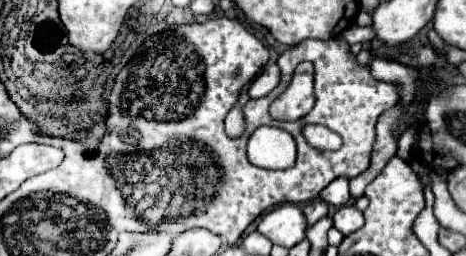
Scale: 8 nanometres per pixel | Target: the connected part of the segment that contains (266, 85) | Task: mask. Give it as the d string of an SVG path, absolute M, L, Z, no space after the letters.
M269 65L253 81L253 85L249 89L249 95L251 97L265 97L277 87L277 83L279 83L279 67L277 65Z

